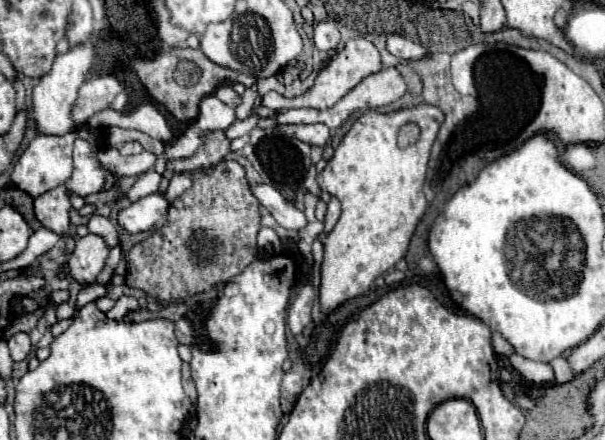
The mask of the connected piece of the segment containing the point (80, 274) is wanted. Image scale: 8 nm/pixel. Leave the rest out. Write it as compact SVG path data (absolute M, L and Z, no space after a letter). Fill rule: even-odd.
M88 233L86 237L76 241L76 249L74 249L72 257L68 259L70 275L82 285L92 285L96 281L98 273L102 271L108 253L110 253L110 249L106 247L104 239Z

